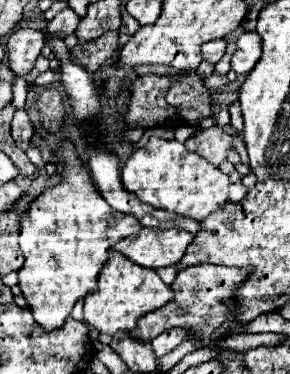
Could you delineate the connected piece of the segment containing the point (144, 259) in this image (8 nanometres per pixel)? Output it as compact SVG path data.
M142 228L138 234L114 244L114 250L138 266L156 270L162 266L174 266L184 256L192 238L194 234L178 228Z

